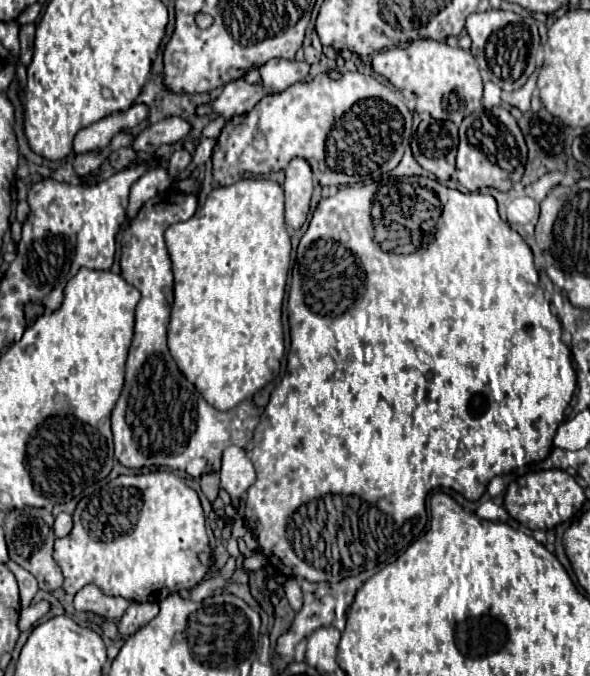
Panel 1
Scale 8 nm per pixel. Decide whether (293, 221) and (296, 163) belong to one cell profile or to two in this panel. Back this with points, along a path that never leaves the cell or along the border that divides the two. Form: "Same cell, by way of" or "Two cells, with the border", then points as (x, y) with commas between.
Same cell, by way of (299, 192)

